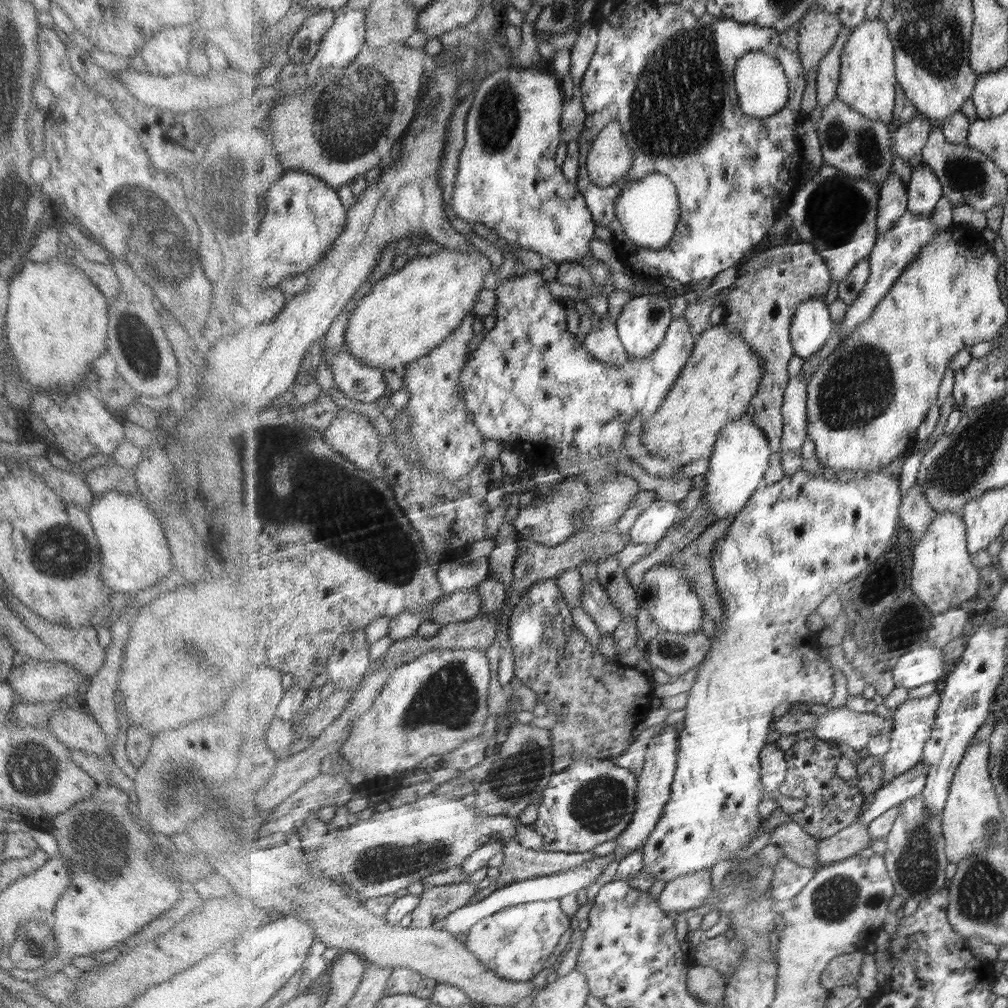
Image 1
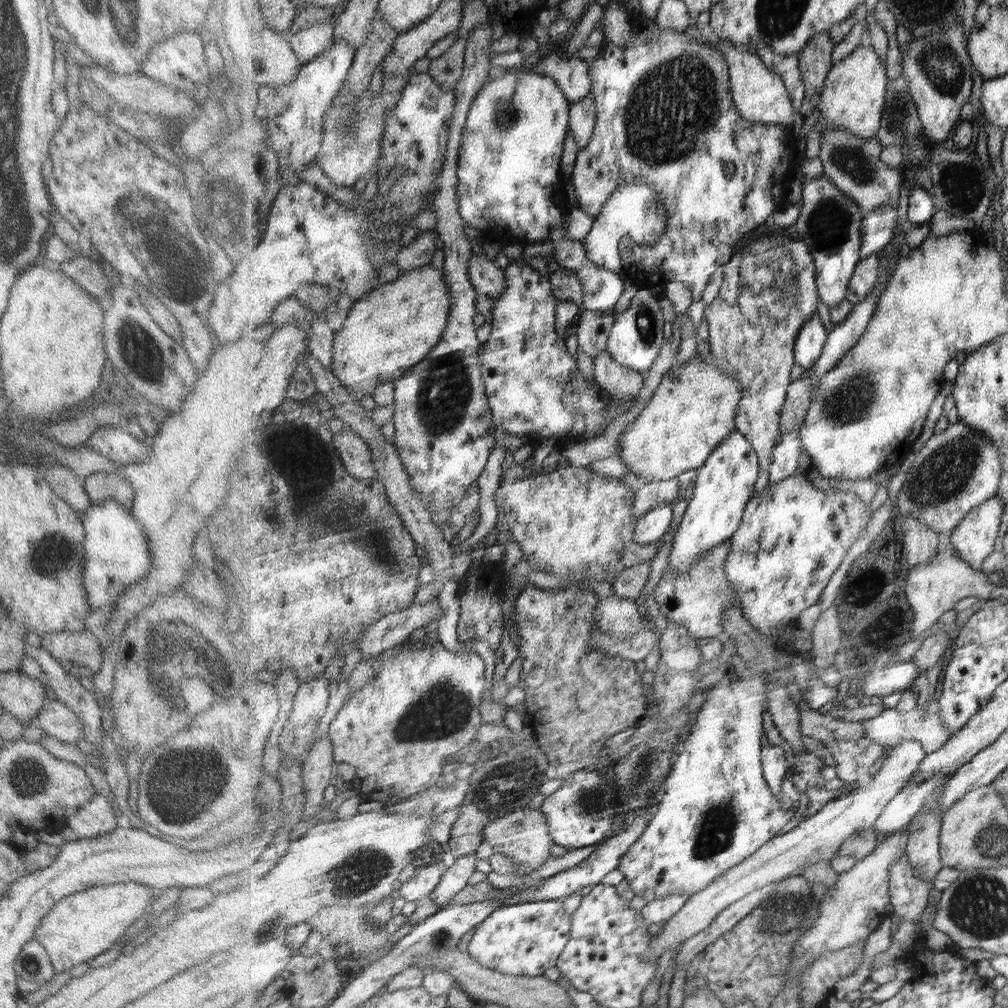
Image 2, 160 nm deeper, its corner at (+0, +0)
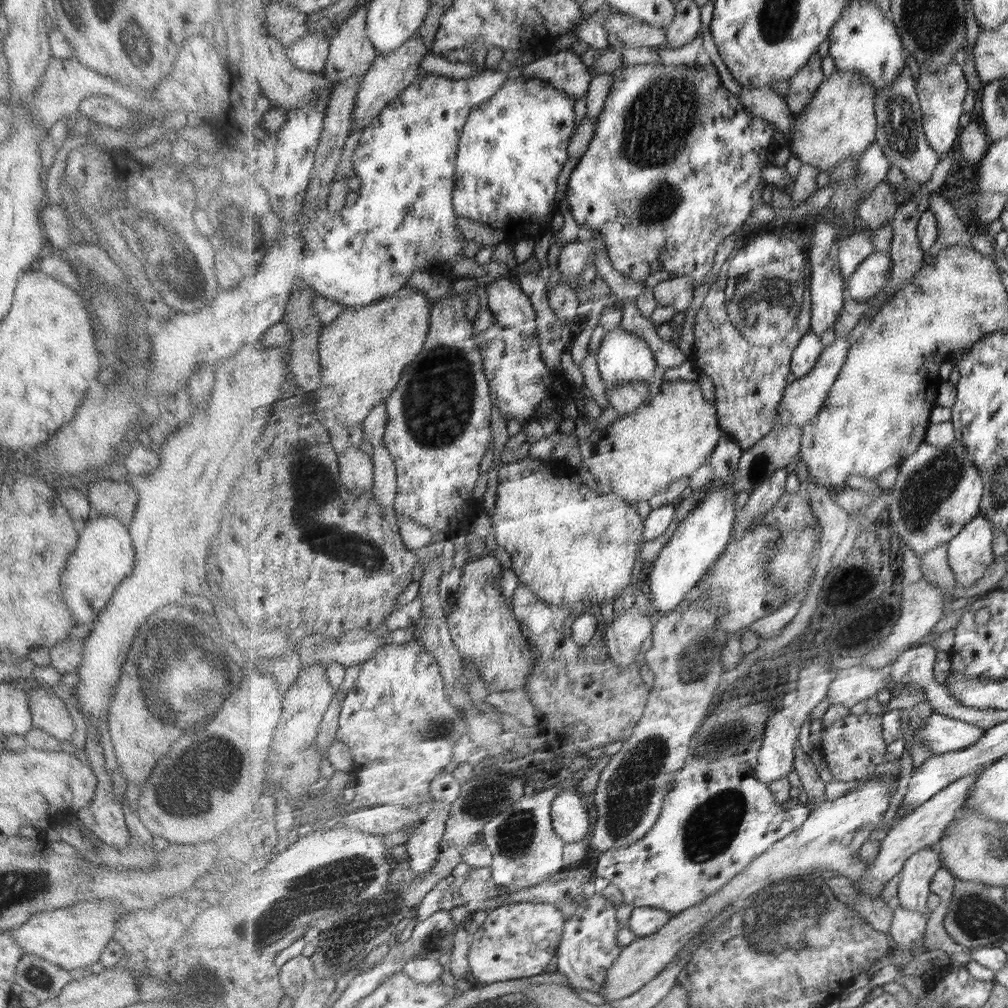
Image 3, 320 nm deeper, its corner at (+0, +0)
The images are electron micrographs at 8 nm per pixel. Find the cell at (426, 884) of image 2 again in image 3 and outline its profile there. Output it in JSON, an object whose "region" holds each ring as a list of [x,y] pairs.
{"region":[[[437,802],[433,812],[425,818],[412,837],[406,843],[410,855],[409,875],[415,877],[427,874],[441,854],[441,842],[445,834],[445,822],[449,820],[449,811],[443,802]]]}

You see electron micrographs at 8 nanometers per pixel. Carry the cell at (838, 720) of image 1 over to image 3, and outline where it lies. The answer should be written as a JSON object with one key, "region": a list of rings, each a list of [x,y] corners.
{"region":[[[934,710],[924,722],[912,722],[913,733],[927,742],[932,755],[940,755],[973,747],[984,735],[981,727],[962,720],[952,719]]]}

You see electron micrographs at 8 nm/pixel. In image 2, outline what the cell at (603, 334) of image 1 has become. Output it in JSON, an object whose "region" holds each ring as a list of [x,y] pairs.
{"region":[[[607,350],[596,357],[593,364],[594,378],[605,392],[613,398],[638,398],[643,390],[644,373],[619,364]]]}

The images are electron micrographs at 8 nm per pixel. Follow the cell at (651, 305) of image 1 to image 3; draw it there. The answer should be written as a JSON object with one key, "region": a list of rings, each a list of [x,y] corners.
{"region":[[[621,326],[604,335],[596,359],[606,390],[624,382],[650,382],[659,369],[647,342]]]}

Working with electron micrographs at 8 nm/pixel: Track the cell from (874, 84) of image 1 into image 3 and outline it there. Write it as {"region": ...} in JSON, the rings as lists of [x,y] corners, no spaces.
{"region":[[[836,71],[827,78],[815,93],[813,100],[796,114],[794,125],[786,135],[788,146],[792,154],[796,154],[803,164],[815,166],[821,172],[834,170],[848,158],[861,156],[876,140],[879,126],[875,110],[877,92],[872,84],[857,71]]]}

